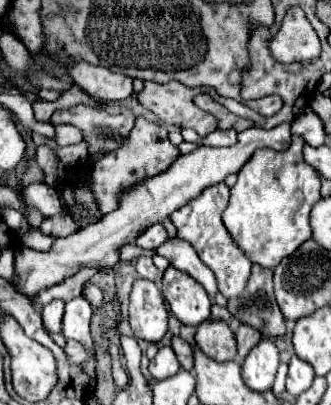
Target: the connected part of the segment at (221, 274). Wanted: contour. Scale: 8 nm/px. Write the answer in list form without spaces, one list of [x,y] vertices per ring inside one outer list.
[[[224,182],[216,184],[216,186],[210,186],[198,198],[190,200],[186,206],[172,212],[170,220],[178,230],[178,238],[190,242],[192,248],[198,252],[200,260],[216,274],[220,294],[226,296],[226,298],[236,298],[244,292],[244,288],[248,284],[252,262],[244,254],[244,250],[232,240],[226,226],[222,224],[222,212],[228,206],[228,198],[230,198],[230,190]]]

